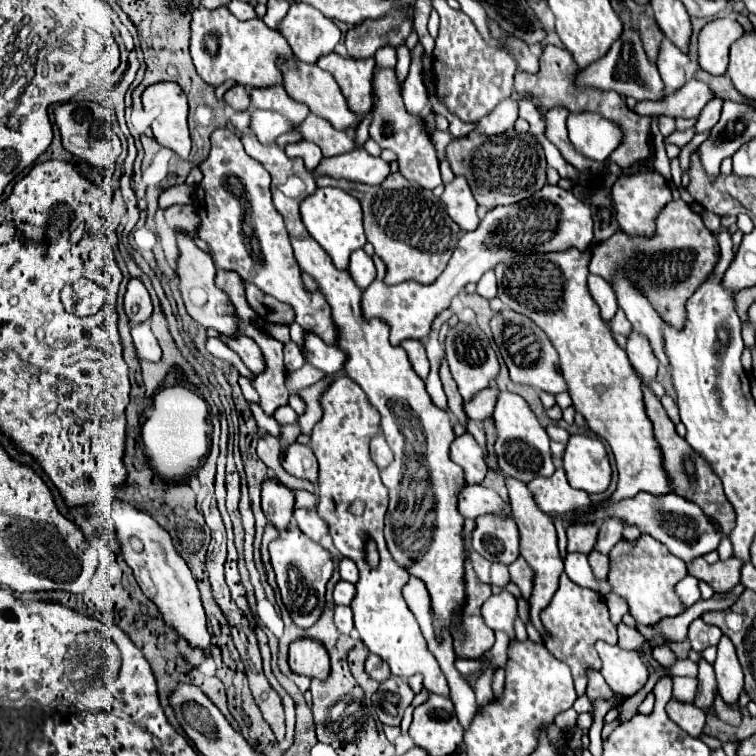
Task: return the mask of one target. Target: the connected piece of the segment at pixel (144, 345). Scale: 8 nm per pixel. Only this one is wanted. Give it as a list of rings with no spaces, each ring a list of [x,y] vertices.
[[[150,322],[138,324],[132,328],[132,340],[134,340],[134,350],[140,362],[144,360],[160,360],[162,350],[150,330]]]

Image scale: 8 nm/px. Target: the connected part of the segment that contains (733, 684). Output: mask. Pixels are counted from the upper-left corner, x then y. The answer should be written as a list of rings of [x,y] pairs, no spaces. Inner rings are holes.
[[[722,636],[718,642],[718,658],[714,662],[716,670],[716,682],[718,682],[718,692],[722,694],[724,702],[732,704],[738,700],[738,694],[744,688],[744,676],[742,676],[742,666],[738,662],[734,644],[730,644],[728,636]]]

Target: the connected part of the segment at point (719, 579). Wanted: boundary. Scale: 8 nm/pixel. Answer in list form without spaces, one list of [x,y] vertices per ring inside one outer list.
[[[702,558],[694,560],[694,564],[688,564],[688,574],[696,576],[698,580],[708,582],[714,592],[728,592],[732,586],[738,584],[738,560],[726,560],[716,564],[706,564]]]

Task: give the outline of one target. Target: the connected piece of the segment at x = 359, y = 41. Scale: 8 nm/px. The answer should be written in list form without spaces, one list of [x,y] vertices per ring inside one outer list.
[[[400,12],[380,20],[368,20],[346,32],[346,48],[352,58],[372,58],[378,48],[402,46],[412,32],[412,22]]]

